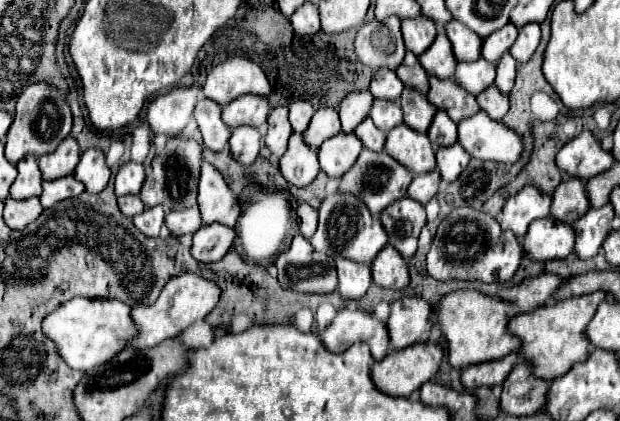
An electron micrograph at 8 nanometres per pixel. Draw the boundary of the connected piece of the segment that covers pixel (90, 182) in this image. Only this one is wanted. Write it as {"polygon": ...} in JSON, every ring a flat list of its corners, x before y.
{"polygon":[[95,148,85,150,73,176,85,184,85,192,89,194,99,194,101,190,105,190,109,176,111,176,105,164,105,154]]}

